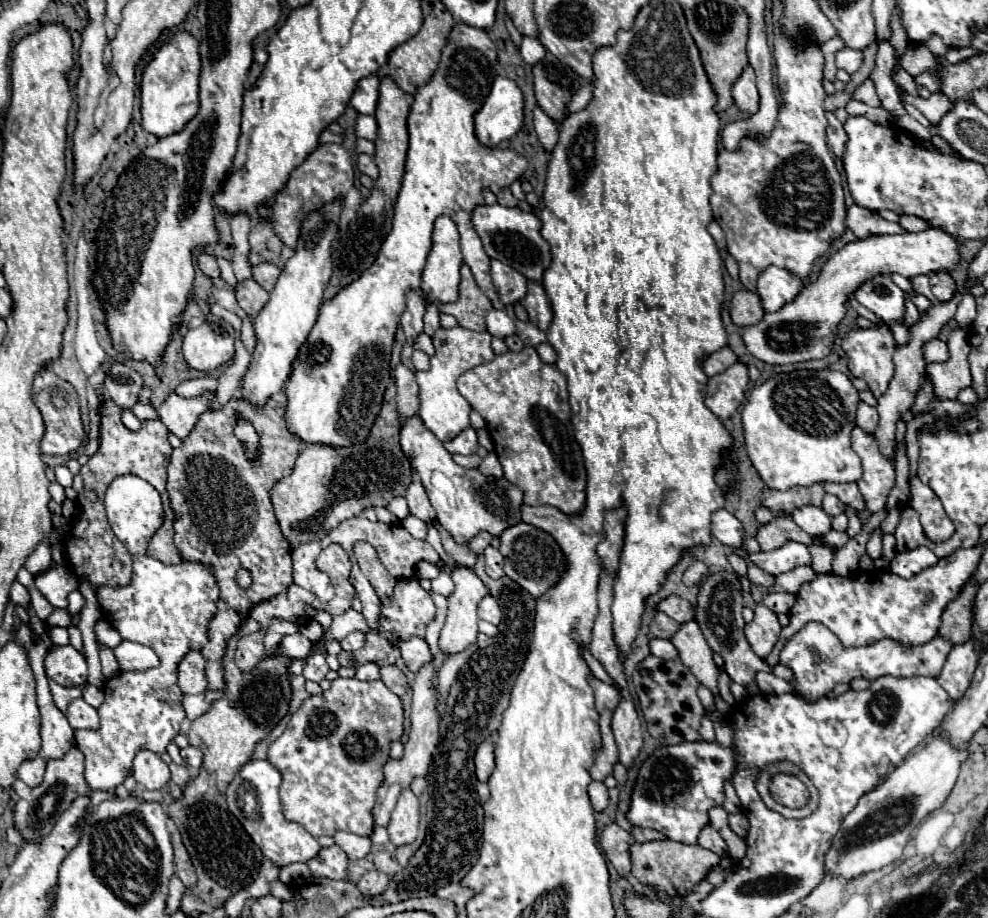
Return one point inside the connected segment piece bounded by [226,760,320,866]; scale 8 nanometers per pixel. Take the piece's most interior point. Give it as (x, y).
(252, 796)

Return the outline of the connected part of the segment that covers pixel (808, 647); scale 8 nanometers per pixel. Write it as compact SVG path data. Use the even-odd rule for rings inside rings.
M808 622L798 634L794 634L788 644L784 646L780 654L780 664L792 670L794 678L790 684L794 686L794 694L800 698L806 698L806 702L816 702L818 698L824 698L832 692L832 688L840 682L848 684L854 678L882 678L882 676L894 676L894 678L910 678L910 676L930 676L936 678L946 662L946 656L950 652L952 644L936 636L928 644L904 648L892 640L880 640L870 646L862 648L844 648L838 638L820 622Z

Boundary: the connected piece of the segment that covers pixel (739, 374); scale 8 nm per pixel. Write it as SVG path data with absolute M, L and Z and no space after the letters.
M736 362L726 372L710 378L706 392L706 406L722 420L728 422L744 400L748 386L748 366Z

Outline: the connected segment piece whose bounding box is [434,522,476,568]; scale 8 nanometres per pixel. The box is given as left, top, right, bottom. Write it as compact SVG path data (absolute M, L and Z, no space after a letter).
M434 522L434 528L440 532L442 546L444 546L446 554L450 554L450 558L454 558L454 562L464 564L464 566L470 566L470 568L476 564L476 554L468 546L456 544L454 538L450 538L450 534L446 530L442 530L442 526L438 526L438 522Z

